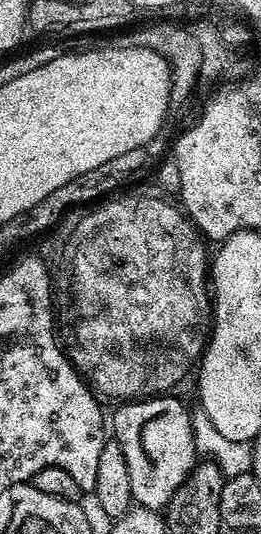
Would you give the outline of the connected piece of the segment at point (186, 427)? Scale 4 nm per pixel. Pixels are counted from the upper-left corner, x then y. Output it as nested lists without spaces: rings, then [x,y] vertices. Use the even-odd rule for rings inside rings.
[[[163,393],[157,397],[143,397],[126,401],[114,415],[112,435],[128,461],[128,478],[132,481],[132,497],[139,507],[161,512],[168,505],[172,493],[196,466],[191,408],[186,408],[175,396]]]

